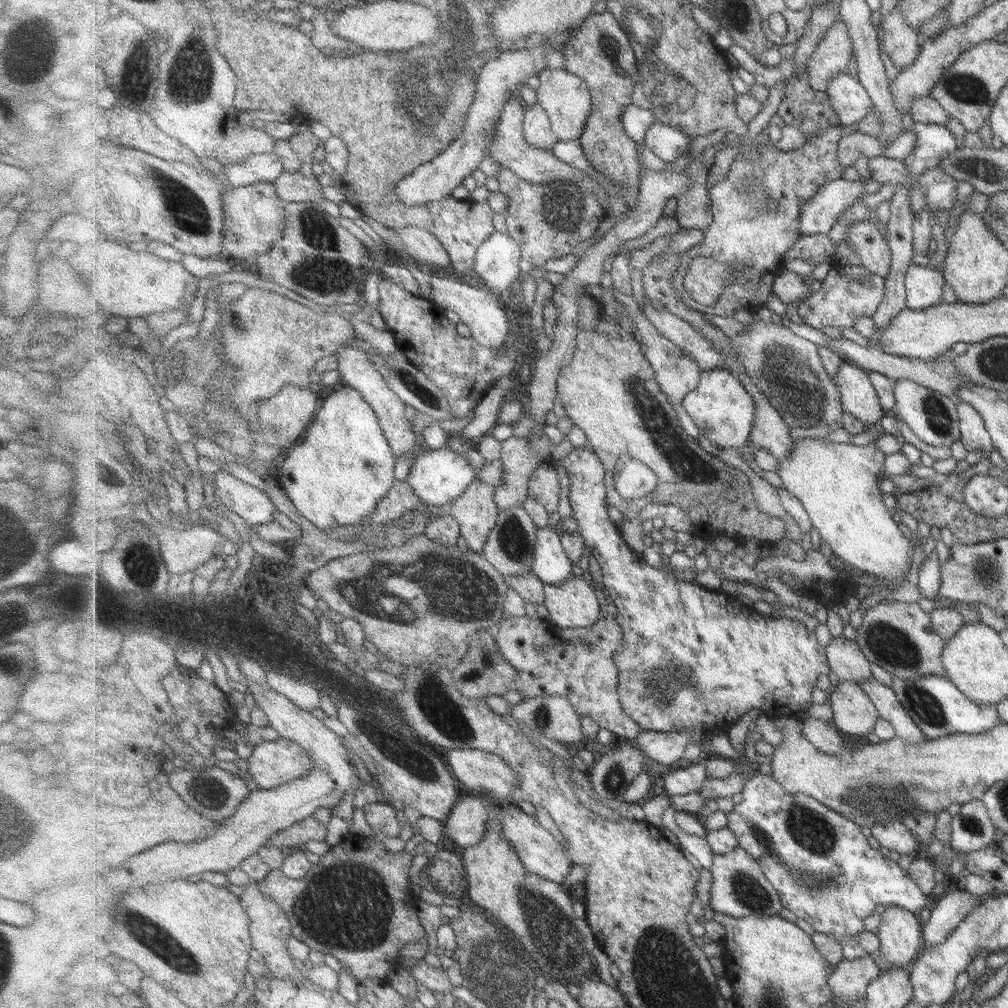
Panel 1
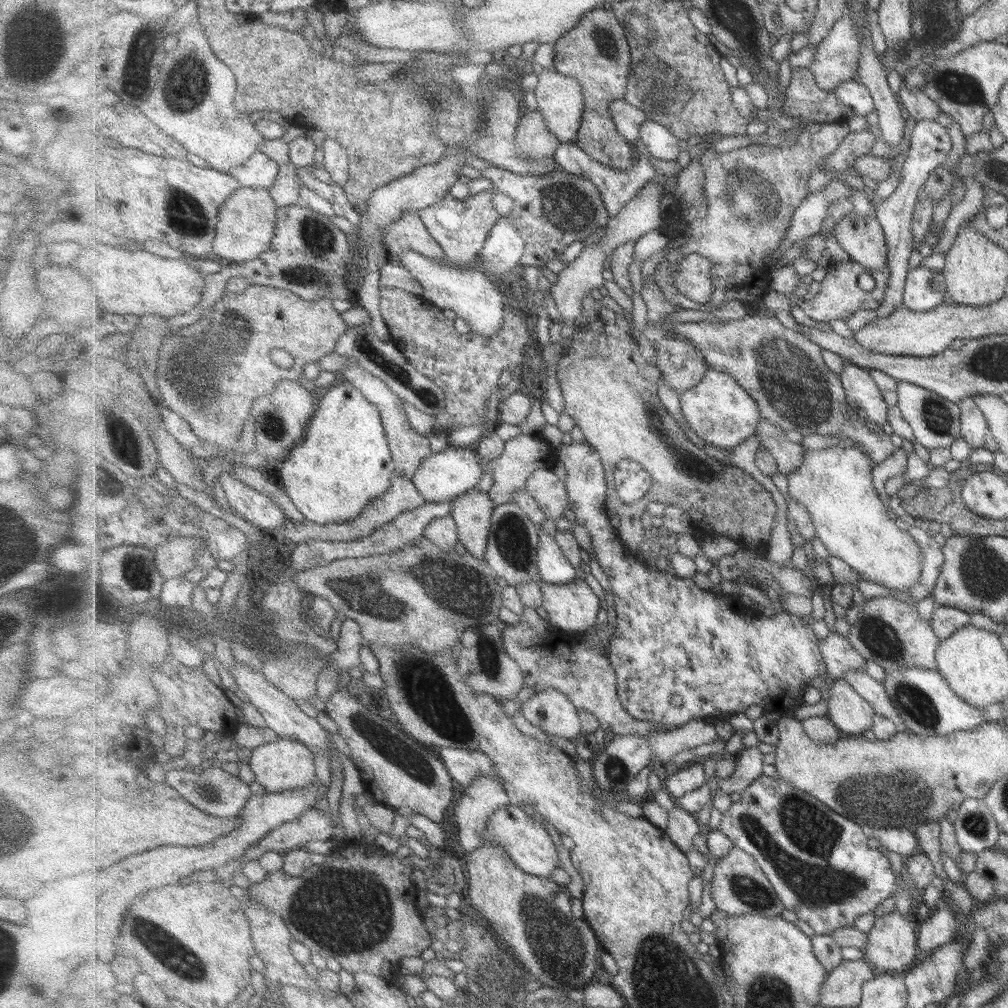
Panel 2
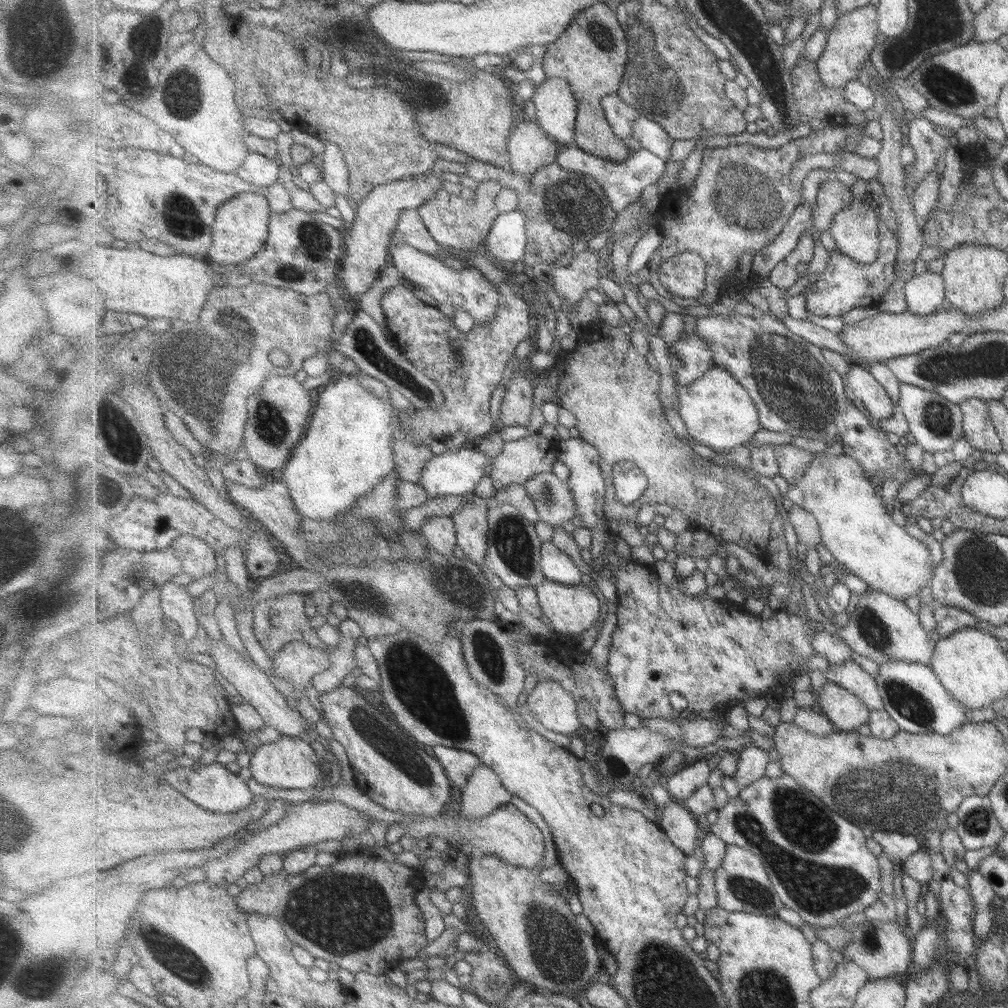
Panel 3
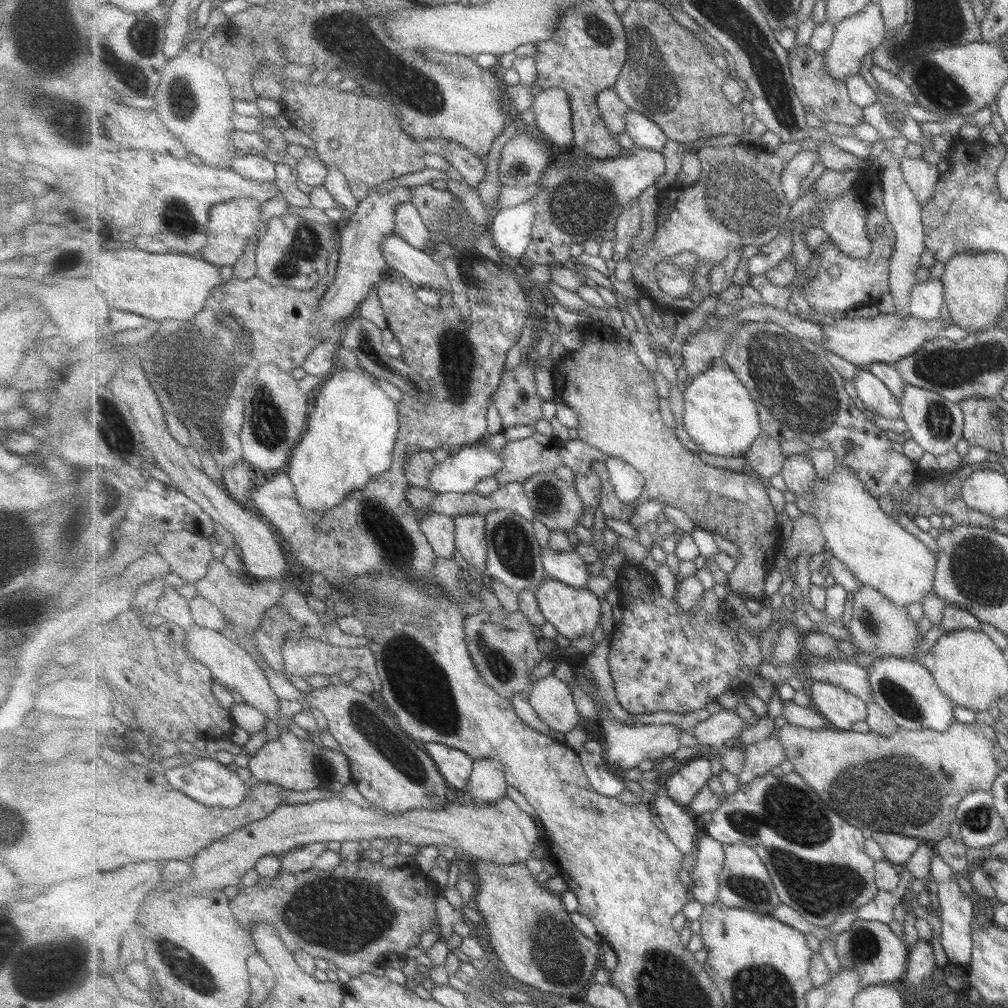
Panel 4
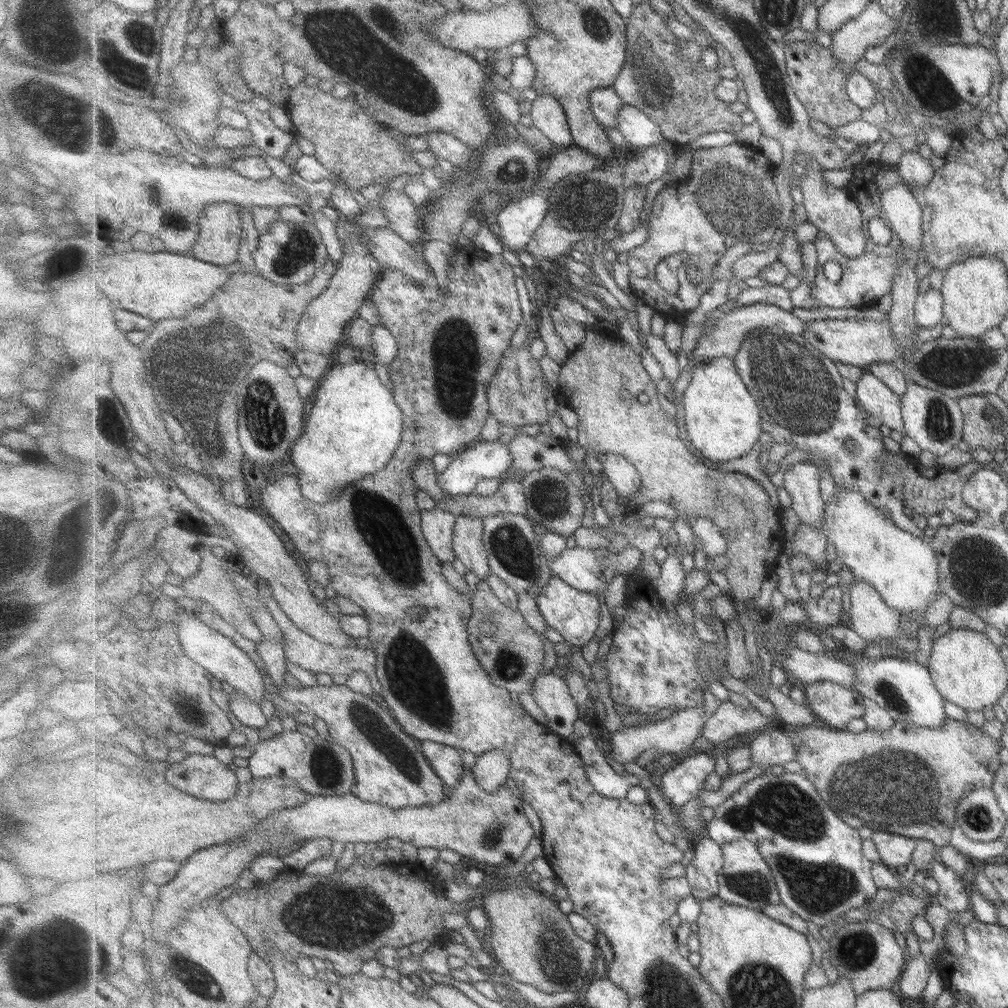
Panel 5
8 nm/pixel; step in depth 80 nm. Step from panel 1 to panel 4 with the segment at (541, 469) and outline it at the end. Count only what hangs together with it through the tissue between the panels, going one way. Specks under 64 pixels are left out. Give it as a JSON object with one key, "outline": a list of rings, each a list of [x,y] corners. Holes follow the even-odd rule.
{"outline":[[[553,472],[533,475],[524,482],[524,489],[536,512],[536,520],[543,523],[550,531],[568,532],[577,526],[577,521],[584,514],[584,504],[576,483],[562,480]]]}

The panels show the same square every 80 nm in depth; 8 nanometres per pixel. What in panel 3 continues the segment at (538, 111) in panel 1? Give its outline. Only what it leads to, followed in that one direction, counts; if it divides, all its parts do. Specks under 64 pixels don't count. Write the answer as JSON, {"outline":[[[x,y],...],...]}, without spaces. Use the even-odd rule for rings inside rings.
{"outline":[[[525,119],[515,128],[507,142],[511,169],[523,178],[531,178],[543,168],[556,163],[561,148],[545,129],[536,121]]]}

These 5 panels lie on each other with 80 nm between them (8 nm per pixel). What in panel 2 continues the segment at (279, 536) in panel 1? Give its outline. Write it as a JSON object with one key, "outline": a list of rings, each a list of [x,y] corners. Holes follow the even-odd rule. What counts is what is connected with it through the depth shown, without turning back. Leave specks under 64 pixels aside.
{"outline":[[[395,476],[392,479],[392,485],[389,490],[382,496],[370,503],[363,514],[360,514],[353,521],[348,521],[346,524],[331,523],[331,524],[317,524],[306,519],[305,522],[295,522],[291,519],[287,519],[279,529],[278,532],[264,533],[267,539],[270,541],[273,536],[284,536],[287,540],[291,540],[294,543],[302,543],[307,539],[319,539],[326,541],[349,541],[351,539],[369,536],[374,530],[382,527],[388,522],[394,521],[400,514],[405,511],[410,511],[415,508],[419,508],[426,503],[425,498],[420,495],[417,486],[411,478],[405,476]]]}

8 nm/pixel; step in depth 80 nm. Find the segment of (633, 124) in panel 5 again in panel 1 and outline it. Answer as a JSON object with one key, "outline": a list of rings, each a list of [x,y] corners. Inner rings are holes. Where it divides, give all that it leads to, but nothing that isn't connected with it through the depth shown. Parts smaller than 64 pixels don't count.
{"outline":[[[657,121],[645,135],[645,147],[648,147],[665,163],[672,163],[686,154],[691,146],[692,138],[683,131]]]}

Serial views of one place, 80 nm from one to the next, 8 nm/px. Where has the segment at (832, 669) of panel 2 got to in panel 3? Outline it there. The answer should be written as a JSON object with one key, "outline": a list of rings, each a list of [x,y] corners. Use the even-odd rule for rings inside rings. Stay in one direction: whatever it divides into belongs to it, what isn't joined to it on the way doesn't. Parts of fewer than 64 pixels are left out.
{"outline":[[[817,630],[813,637],[813,648],[823,659],[828,661],[830,667],[847,665],[854,660],[854,651],[837,633],[829,634],[829,632]]]}

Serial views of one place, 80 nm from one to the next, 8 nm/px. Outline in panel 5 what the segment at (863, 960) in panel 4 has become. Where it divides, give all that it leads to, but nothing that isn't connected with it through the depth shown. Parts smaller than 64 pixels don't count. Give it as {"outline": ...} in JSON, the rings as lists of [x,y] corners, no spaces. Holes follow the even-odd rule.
{"outline":[[[861,921],[839,927],[829,942],[829,962],[835,966],[840,977],[854,982],[858,996],[870,990],[896,990],[897,984],[906,969],[907,952],[895,940],[895,934],[885,930],[875,921]]]}

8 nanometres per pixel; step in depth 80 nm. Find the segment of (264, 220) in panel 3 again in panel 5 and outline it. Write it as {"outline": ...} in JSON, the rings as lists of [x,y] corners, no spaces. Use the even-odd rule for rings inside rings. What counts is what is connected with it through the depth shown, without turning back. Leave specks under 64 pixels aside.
{"outline":[[[229,203],[209,205],[201,215],[200,237],[190,254],[217,266],[237,262],[244,234],[241,210],[241,206]]]}

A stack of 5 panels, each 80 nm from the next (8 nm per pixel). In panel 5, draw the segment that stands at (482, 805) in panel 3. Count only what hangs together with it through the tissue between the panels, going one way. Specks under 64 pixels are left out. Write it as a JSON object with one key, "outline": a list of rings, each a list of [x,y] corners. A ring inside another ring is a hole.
{"outline":[[[492,750],[477,757],[472,770],[478,785],[487,794],[495,794],[509,780],[511,761],[504,750]]]}

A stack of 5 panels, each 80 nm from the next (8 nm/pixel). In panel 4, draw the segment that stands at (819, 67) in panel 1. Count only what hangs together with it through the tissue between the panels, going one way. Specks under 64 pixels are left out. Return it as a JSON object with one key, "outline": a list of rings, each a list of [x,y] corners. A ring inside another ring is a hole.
{"outline":[[[869,3],[861,12],[838,22],[834,28],[832,43],[824,52],[826,54],[826,69],[835,80],[846,82],[854,74],[862,70],[863,60],[867,52],[873,52],[887,38],[886,21],[883,18],[879,3]]]}

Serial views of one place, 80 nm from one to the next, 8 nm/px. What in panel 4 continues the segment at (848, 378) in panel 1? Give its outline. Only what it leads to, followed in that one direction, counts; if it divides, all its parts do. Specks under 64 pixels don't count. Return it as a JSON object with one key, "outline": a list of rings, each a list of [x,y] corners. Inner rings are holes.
{"outline":[[[859,368],[853,380],[856,400],[873,416],[887,420],[902,418],[902,405],[893,391],[868,368]]]}

